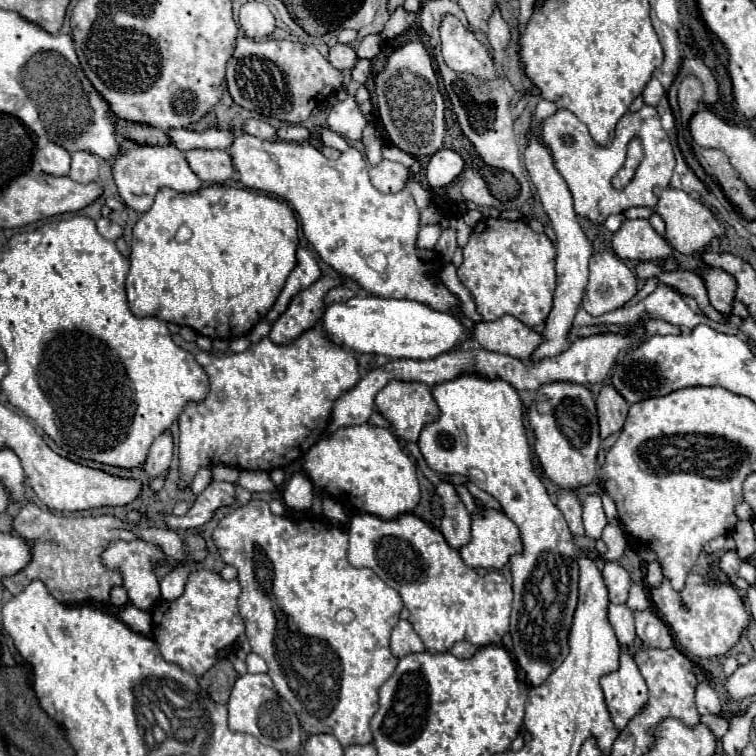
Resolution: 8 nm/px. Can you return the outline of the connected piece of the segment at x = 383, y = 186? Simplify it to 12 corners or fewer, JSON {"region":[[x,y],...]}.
{"region":[[383,159],[369,169],[371,185],[381,193],[405,187],[409,171]]}

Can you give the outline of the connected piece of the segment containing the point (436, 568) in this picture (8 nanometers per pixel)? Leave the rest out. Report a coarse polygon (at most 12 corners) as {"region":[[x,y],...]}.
{"region":[[357,513],[349,563],[409,609],[427,653],[499,645],[511,583],[413,513]]}

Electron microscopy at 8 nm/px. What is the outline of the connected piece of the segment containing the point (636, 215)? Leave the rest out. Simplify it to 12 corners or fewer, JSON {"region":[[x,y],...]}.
{"region":[[631,207],[625,211],[627,219],[649,219],[655,209]]}

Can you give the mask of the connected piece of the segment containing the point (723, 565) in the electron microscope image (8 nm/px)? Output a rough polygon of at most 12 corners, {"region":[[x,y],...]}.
{"region":[[725,551],[719,569],[727,575],[735,573],[741,559],[735,551]]}

